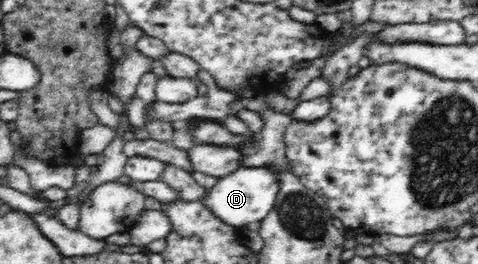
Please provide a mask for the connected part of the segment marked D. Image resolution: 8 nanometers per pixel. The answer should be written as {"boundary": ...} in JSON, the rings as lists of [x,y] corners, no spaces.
{"boundary":[[[244,167],[219,178],[208,190],[201,205],[207,206],[222,222],[244,229],[254,223],[260,223],[275,206],[279,194],[279,178],[267,167]]]}

